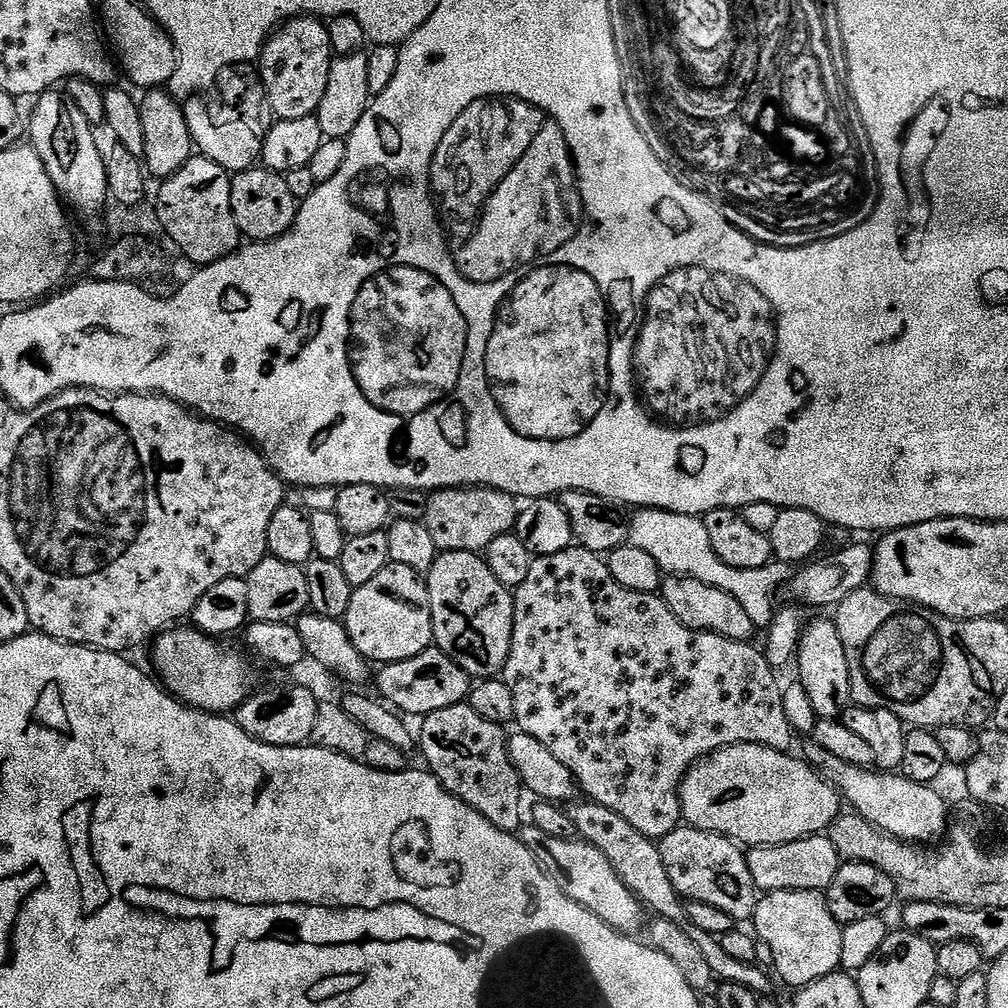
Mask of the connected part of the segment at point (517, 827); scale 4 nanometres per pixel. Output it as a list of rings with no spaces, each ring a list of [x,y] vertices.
[[[455,704],[446,706],[446,710],[434,710],[434,714],[423,717],[419,721],[418,748],[424,755],[427,771],[438,778],[440,785],[449,792],[451,796],[458,797],[463,804],[473,808],[486,822],[498,826],[498,830],[519,833],[522,828],[520,824],[520,792],[522,785],[516,768],[512,765],[512,759],[508,753],[509,733],[503,727],[494,722],[486,722],[478,710],[474,710],[469,704]]]

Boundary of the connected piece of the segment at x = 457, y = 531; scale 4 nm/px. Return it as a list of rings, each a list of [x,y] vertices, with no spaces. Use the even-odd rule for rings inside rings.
[[[442,488],[428,497],[424,525],[434,537],[437,549],[446,552],[483,553],[494,538],[507,536],[516,527],[517,497],[493,488]]]

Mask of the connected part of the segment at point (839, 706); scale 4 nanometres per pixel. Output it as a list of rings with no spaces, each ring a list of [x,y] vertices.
[[[820,614],[817,620],[809,619],[800,636],[800,646],[796,651],[794,669],[798,682],[806,690],[813,704],[817,717],[822,720],[840,720],[844,712],[852,704],[852,679],[850,668],[846,662],[846,646],[842,646],[842,638],[838,635],[835,619]]]

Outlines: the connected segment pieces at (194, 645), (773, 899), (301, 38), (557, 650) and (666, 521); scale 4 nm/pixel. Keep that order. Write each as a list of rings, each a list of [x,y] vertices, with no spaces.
[[[173,626],[161,632],[151,645],[159,683],[181,704],[199,708],[201,712],[228,714],[239,708],[253,691],[252,676],[244,661],[245,653],[236,648],[224,649],[220,644],[223,643],[219,639],[197,632],[192,626]]]
[[[770,892],[756,902],[755,935],[770,946],[774,954],[772,968],[792,990],[804,988],[818,978],[840,968],[844,929],[830,914],[828,901],[819,892]]]
[[[295,16],[293,20],[285,20],[272,33],[267,44],[264,45],[258,61],[258,75],[264,82],[264,89],[268,95],[268,105],[272,108],[272,115],[276,120],[293,120],[315,116],[320,108],[322,94],[326,94],[326,86],[330,82],[330,66],[334,53],[330,46],[330,34],[327,23],[314,16]]]
[[[571,546],[560,553],[554,553],[553,556],[537,556],[533,559],[530,566],[530,574],[526,574],[526,582],[522,582],[522,586],[514,589],[512,598],[514,602],[514,630],[512,631],[512,641],[510,642],[510,654],[506,658],[506,666],[502,673],[502,679],[506,682],[506,686],[510,686],[510,694],[514,694],[514,714],[516,715],[514,724],[519,731],[530,734],[530,738],[538,738],[538,742],[542,742],[542,746],[546,746],[546,750],[550,750],[550,754],[554,754],[554,758],[558,758],[558,762],[562,762],[562,766],[566,766],[566,770],[570,770],[573,780],[576,781],[579,791],[583,793],[587,799],[592,800],[595,804],[606,806],[606,810],[614,810],[614,814],[622,814],[622,818],[626,818],[626,822],[630,822],[630,826],[634,826],[634,830],[638,830],[638,834],[646,834],[652,840],[659,842],[666,834],[670,834],[675,828],[681,827],[682,813],[680,811],[680,783],[684,781],[684,776],[697,762],[706,756],[712,755],[719,748],[728,748],[731,744],[761,744],[767,748],[773,748],[779,752],[788,752],[791,749],[794,733],[790,722],[786,722],[786,710],[782,710],[782,684],[776,681],[778,676],[777,669],[768,663],[768,657],[763,651],[760,652],[755,648],[755,643],[746,640],[731,640],[730,638],[722,638],[713,632],[695,632],[686,626],[682,626],[682,622],[678,622],[678,618],[674,618],[672,611],[666,606],[666,602],[656,594],[638,594],[634,590],[626,590],[622,586],[618,586],[618,582],[614,582],[614,574],[610,574],[608,569],[608,561],[603,555],[591,552],[579,546]]]
[[[641,508],[635,515],[628,526],[629,541],[638,550],[646,550],[646,554],[658,562],[661,573],[689,576],[698,582],[706,582],[706,586],[714,586],[714,590],[726,590],[726,594],[734,594],[746,614],[750,614],[750,622],[754,622],[756,629],[767,629],[774,615],[772,599],[783,584],[785,587],[791,581],[793,565],[773,562],[758,570],[738,570],[734,566],[726,566],[726,562],[718,558],[701,517],[667,512],[661,508]]]

